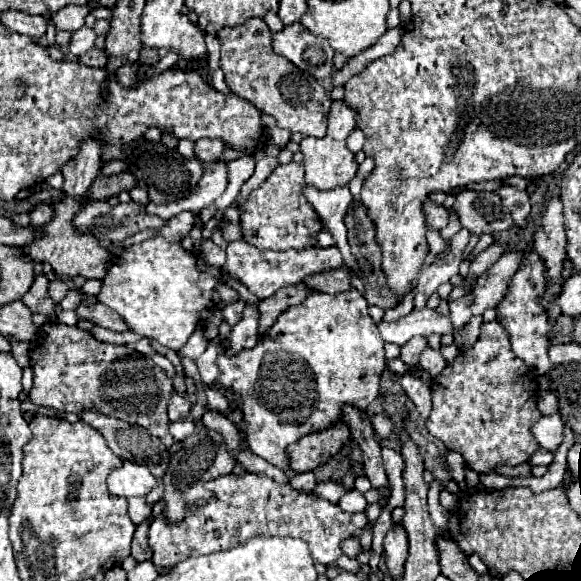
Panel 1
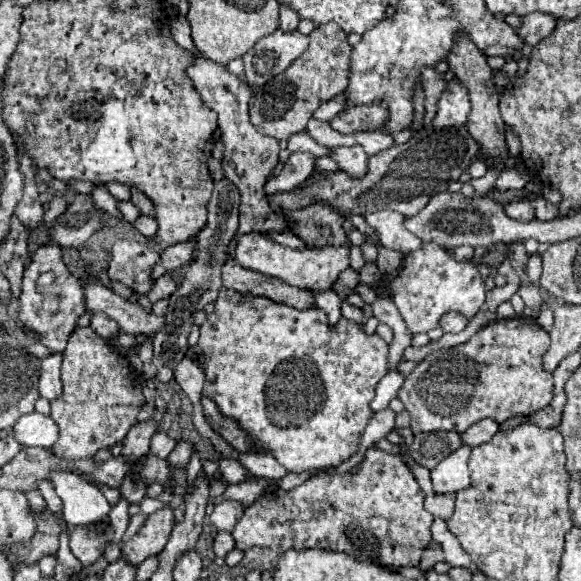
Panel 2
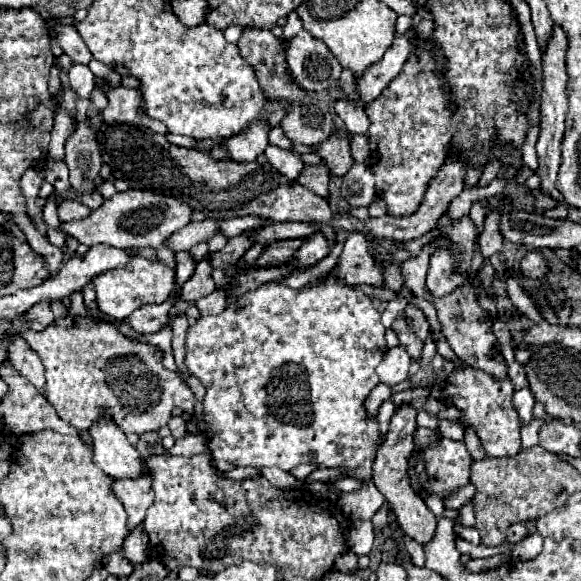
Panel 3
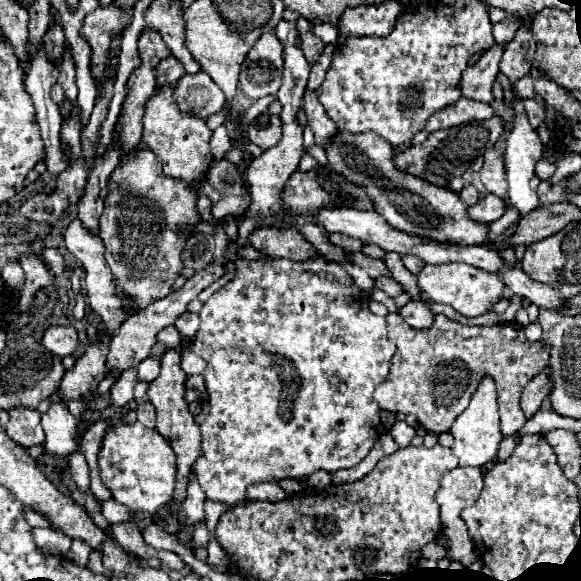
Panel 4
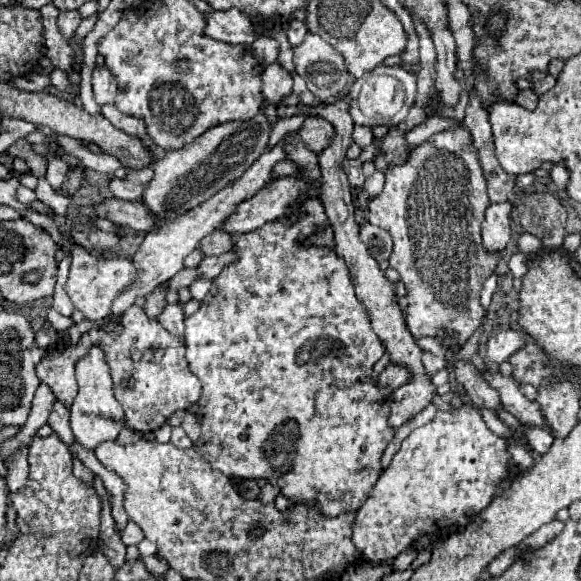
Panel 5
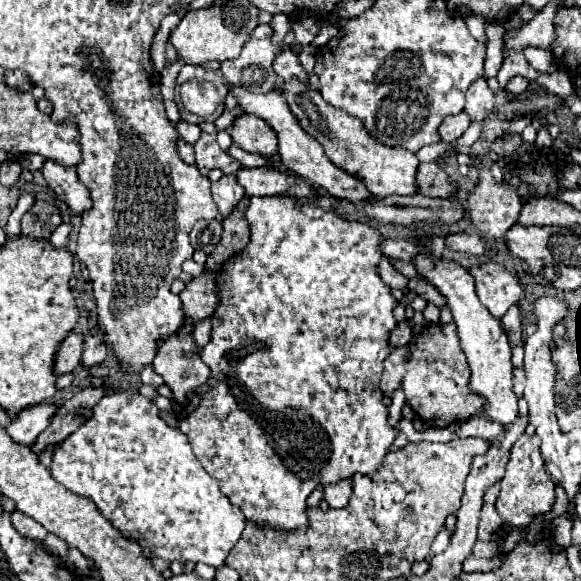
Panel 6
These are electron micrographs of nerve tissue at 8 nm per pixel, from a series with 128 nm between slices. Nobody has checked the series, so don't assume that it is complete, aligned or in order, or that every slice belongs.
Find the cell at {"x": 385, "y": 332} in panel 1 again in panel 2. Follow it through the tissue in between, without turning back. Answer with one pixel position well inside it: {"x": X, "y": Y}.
{"x": 134, "y": 320}

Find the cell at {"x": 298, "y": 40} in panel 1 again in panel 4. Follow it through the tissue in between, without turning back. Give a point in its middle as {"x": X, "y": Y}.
{"x": 260, "y": 76}

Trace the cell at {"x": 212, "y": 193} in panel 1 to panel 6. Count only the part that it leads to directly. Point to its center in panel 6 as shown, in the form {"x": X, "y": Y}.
{"x": 287, "y": 66}

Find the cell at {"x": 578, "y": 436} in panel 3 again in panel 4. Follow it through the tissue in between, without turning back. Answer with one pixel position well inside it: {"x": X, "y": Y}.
{"x": 24, "y": 429}

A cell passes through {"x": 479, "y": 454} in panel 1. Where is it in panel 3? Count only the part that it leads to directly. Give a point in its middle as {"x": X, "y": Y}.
{"x": 487, "y": 405}

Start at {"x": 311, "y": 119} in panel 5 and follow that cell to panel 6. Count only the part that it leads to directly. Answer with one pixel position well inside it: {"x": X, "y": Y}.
{"x": 251, "y": 133}

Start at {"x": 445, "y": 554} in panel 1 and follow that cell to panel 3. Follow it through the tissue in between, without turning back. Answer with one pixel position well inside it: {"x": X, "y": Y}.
{"x": 390, "y": 469}

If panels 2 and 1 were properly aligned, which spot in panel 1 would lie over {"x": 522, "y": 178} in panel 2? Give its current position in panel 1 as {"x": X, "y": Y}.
{"x": 58, "y": 178}

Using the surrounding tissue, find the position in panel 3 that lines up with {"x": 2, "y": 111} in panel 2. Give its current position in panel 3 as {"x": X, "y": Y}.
{"x": 578, "y": 111}

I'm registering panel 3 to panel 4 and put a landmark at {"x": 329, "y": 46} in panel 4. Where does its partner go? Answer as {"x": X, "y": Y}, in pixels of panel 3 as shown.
{"x": 251, "y": 46}

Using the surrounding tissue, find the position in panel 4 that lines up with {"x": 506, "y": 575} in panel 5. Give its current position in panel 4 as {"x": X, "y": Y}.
{"x": 74, "y": 575}

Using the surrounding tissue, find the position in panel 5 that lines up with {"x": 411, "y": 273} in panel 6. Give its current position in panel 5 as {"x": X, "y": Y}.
{"x": 169, "y": 273}

